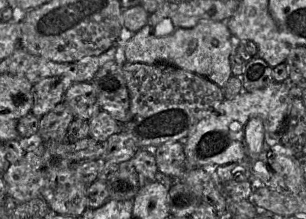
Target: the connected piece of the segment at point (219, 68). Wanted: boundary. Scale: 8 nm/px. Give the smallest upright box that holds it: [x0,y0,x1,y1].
[123,19,232,88]

